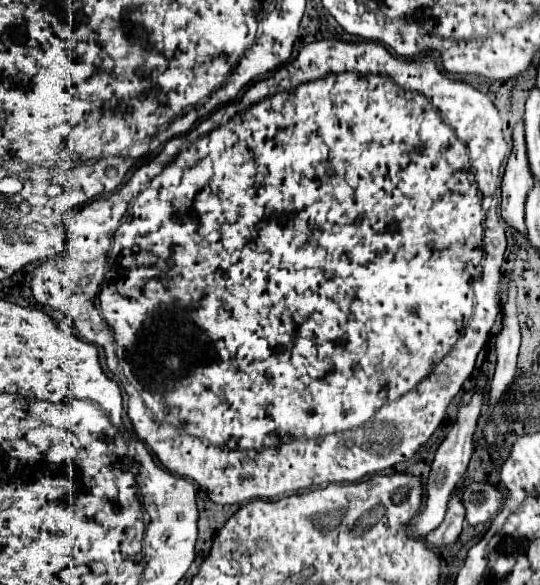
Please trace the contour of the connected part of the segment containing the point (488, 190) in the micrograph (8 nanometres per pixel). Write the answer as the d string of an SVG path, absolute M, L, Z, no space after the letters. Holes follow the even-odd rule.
M320 40L306 44L292 62L282 64L274 74L250 84L238 100L222 106L206 118L206 124L206 128L212 130L206 132L202 122L196 130L172 138L164 150L154 160L140 166L118 192L86 204L66 222L68 238L78 238L78 242L94 246L94 274L84 274L84 268L70 266L64 256L50 258L32 272L34 300L42 306L68 314L86 342L104 348L108 370L118 376L120 382L124 380L134 386L134 390L128 392L128 416L138 438L152 448L168 472L198 482L216 504L246 504L254 498L276 500L314 486L358 482L366 474L382 472L384 468L412 458L444 422L448 404L460 392L464 380L470 378L476 356L484 348L490 328L498 316L496 294L507 249L505 228L500 224L498 188L500 166L508 154L508 142L504 140L502 120L496 106L474 86L444 76L432 54L426 54L426 58L420 58L418 62L406 62L394 58L376 42L352 44ZM104 320L110 330L104 330ZM138 392L146 398L148 406L156 404L156 414L162 422L158 422L152 410L144 406ZM204 440L214 442L216 446Z

